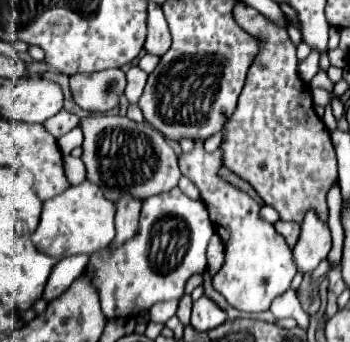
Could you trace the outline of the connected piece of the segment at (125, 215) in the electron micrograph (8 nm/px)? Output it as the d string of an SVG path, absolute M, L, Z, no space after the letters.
M123 195L117 203L117 215L115 215L115 227L117 227L117 237L115 237L115 245L125 243L127 239L131 239L137 231L137 223L139 223L139 213L141 213L141 201L137 197L131 195Z

